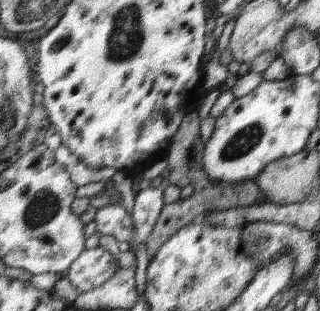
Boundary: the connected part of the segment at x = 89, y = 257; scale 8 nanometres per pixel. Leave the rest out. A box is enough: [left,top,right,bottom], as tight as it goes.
[64,246,117,293]

